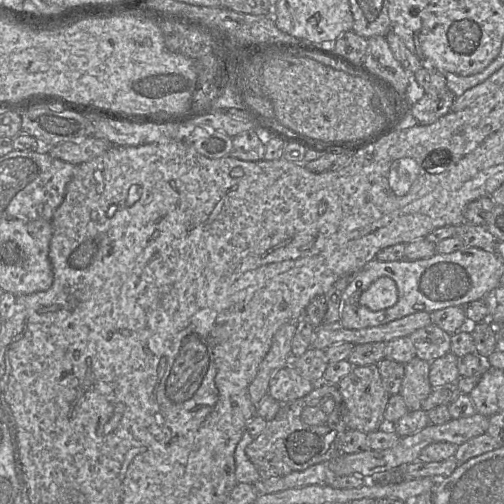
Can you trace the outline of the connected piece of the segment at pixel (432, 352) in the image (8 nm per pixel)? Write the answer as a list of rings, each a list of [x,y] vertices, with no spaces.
[[[434,324],[420,328],[408,336],[416,357],[432,362],[450,352],[451,335]]]

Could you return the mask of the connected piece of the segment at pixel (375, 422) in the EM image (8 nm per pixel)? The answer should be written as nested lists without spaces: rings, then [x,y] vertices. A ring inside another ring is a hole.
[[[377,364],[354,366],[337,383],[347,408],[347,428],[365,434],[385,426],[390,394],[383,386]]]

